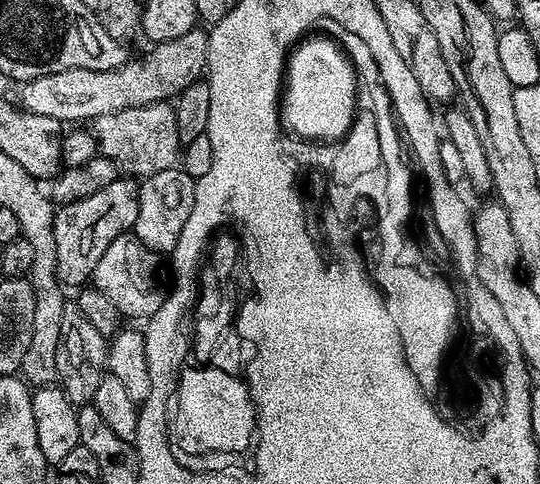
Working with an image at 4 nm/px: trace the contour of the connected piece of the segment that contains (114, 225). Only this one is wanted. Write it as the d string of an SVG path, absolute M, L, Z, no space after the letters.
M120 176L108 184L108 188L100 188L100 192L92 192L92 196L84 200L57 207L54 216L56 272L63 287L85 287L93 279L96 264L100 264L100 256L104 256L108 244L112 244L116 236L133 231L138 211L138 187L137 181Z

